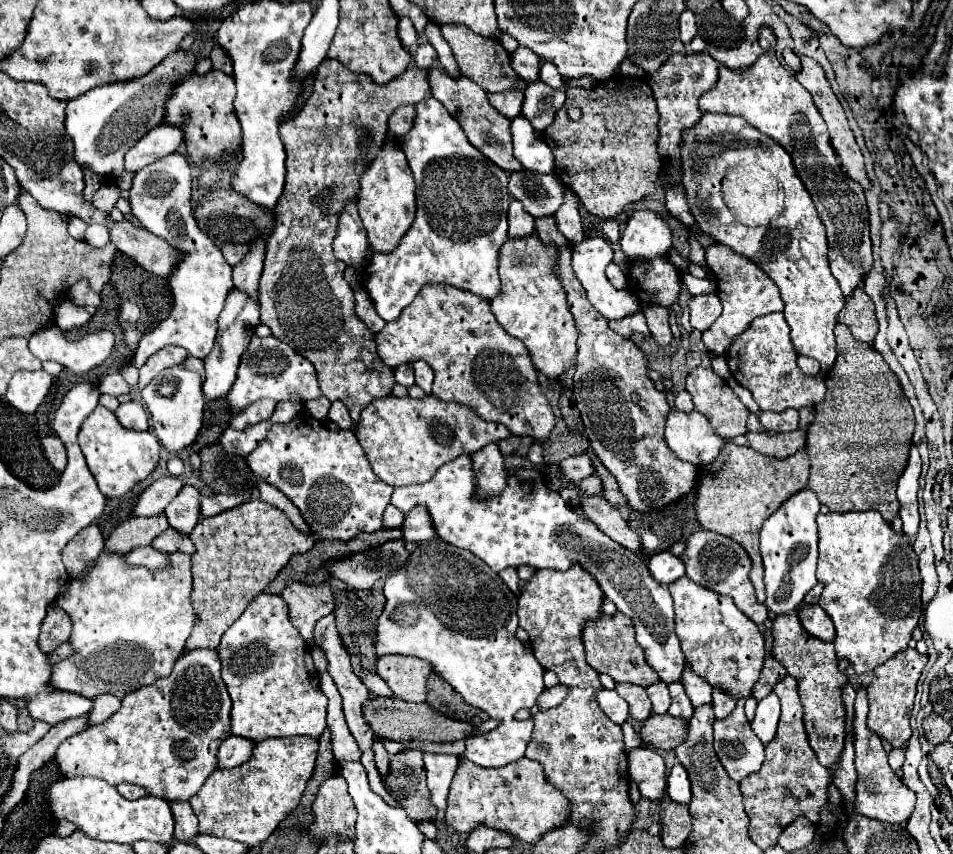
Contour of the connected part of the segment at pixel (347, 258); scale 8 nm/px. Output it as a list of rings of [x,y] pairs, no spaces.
[[[350,198],[344,210],[340,212],[338,232],[334,236],[334,254],[348,266],[358,266],[366,258],[368,242],[366,242],[366,232],[362,230],[364,226],[360,224],[356,200]]]

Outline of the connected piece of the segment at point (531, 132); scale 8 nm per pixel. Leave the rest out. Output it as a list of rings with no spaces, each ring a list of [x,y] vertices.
[[[522,116],[512,120],[512,142],[514,156],[522,162],[524,168],[540,174],[552,174],[552,150],[546,146],[546,142],[536,136],[536,130]]]

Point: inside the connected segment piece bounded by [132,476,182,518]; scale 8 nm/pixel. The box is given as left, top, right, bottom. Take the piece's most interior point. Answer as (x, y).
(159, 494)

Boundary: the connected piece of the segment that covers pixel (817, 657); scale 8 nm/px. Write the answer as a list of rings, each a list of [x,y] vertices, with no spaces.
[[[798,610],[788,614],[780,614],[772,622],[774,646],[772,656],[786,668],[790,676],[798,682],[798,693],[804,710],[804,728],[808,734],[808,742],[818,756],[818,762],[824,768],[832,768],[840,758],[846,740],[846,710],[842,702],[840,686],[848,684],[848,674],[838,668],[838,656],[832,642],[822,642],[810,636],[798,618]]]

